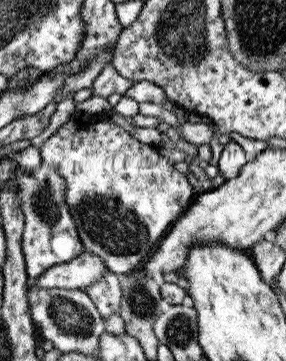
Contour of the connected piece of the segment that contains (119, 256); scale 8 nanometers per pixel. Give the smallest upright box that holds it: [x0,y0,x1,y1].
[40,121,195,275]

